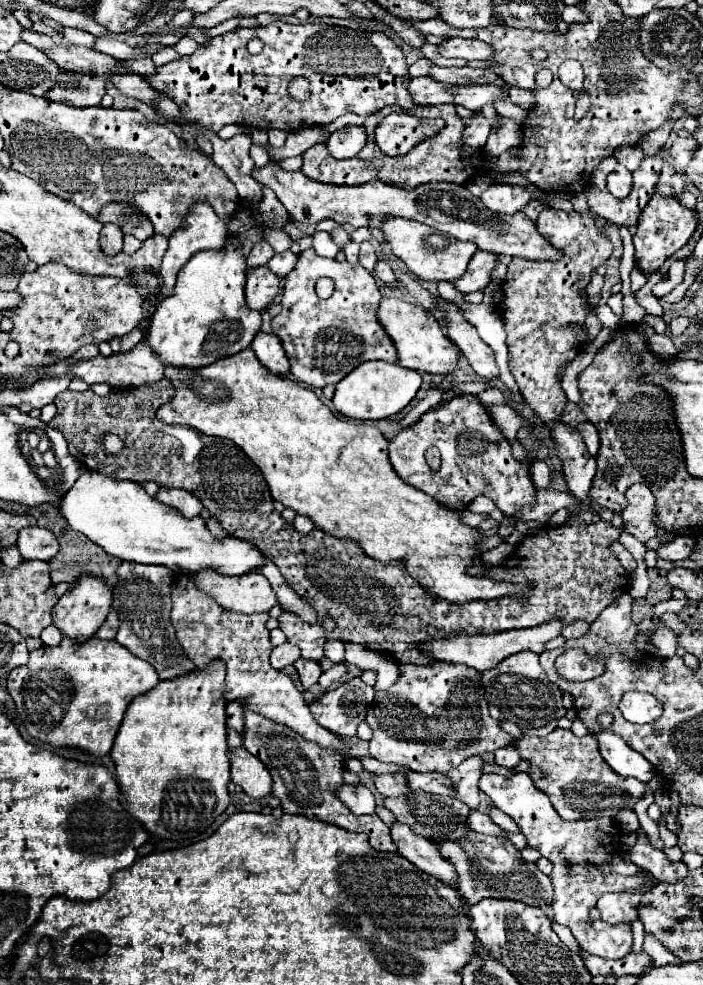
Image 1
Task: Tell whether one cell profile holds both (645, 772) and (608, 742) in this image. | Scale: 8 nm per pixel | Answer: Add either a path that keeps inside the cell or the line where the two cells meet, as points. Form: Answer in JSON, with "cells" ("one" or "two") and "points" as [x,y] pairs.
{"cells":"one","points":[[628,768],[619,753]]}

